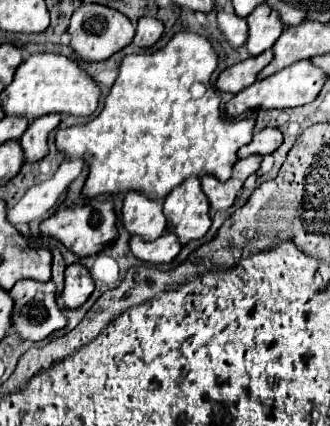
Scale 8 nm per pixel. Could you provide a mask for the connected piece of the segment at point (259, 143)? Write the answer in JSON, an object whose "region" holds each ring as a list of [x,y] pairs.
{"region":[[[265,127],[253,135],[253,141],[249,145],[245,145],[237,151],[237,157],[243,159],[243,157],[249,157],[253,153],[267,155],[267,153],[273,153],[275,149],[279,149],[281,143],[283,143],[283,133],[275,127]]]}

